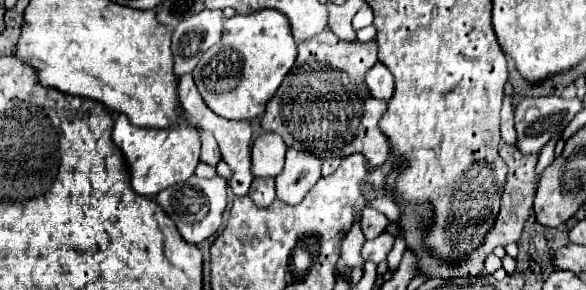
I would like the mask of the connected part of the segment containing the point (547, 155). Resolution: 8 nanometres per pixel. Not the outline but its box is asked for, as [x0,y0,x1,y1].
[537,133,562,174]

